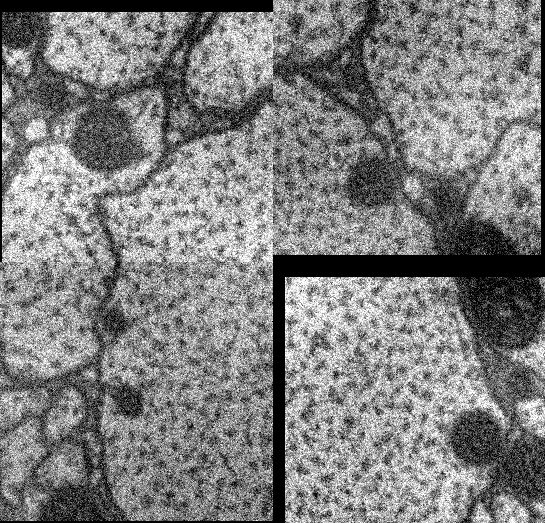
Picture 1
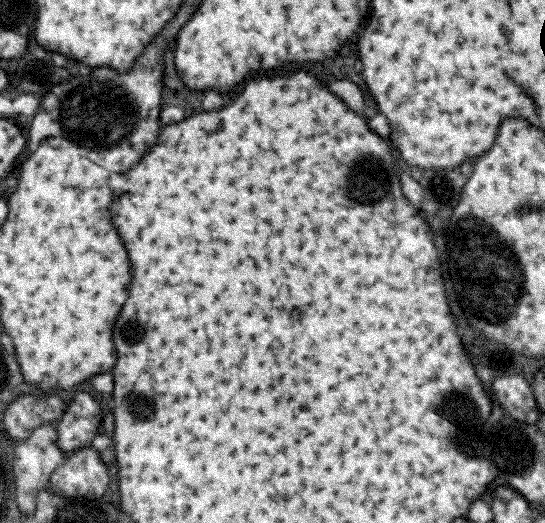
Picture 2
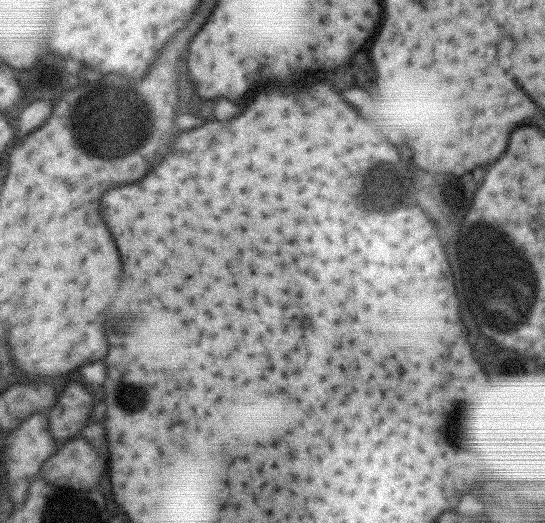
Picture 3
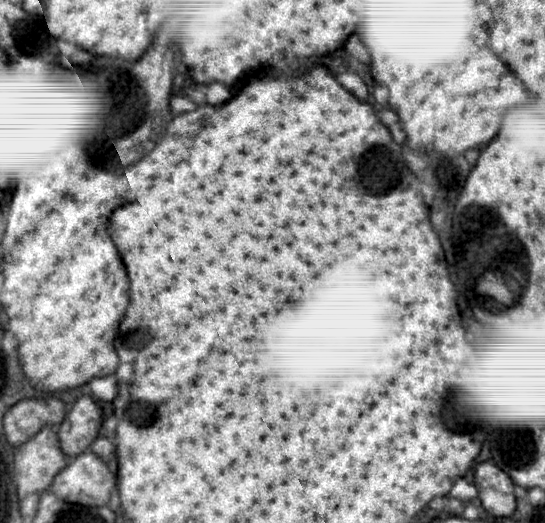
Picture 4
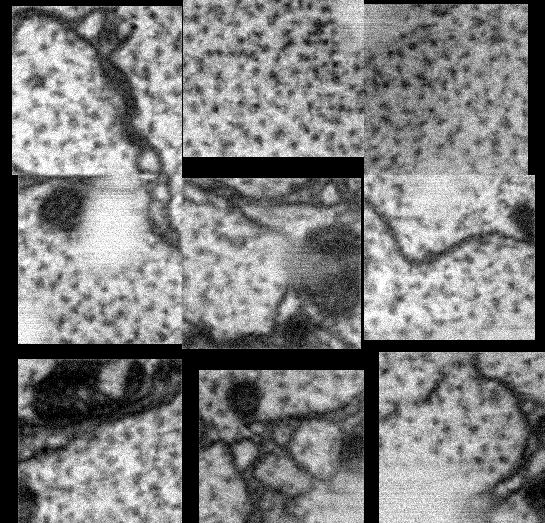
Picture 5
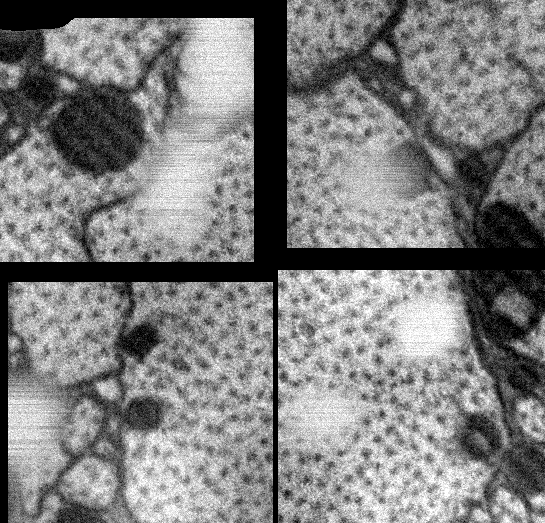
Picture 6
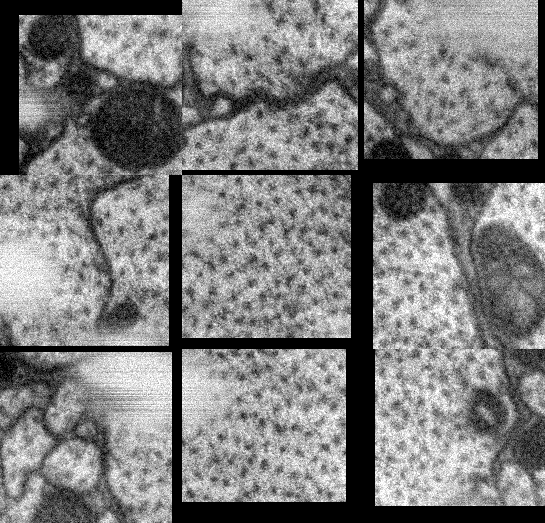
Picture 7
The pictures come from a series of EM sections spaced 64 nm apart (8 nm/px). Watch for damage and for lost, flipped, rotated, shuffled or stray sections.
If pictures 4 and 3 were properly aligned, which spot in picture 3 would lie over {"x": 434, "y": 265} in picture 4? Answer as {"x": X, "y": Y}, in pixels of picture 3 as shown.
{"x": 442, "y": 281}

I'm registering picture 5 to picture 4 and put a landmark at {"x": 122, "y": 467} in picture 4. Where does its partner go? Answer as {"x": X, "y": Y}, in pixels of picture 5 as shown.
{"x": 301, "y": 414}

